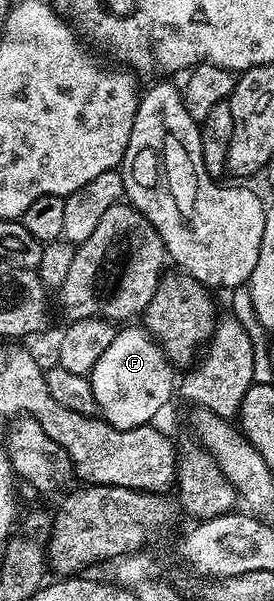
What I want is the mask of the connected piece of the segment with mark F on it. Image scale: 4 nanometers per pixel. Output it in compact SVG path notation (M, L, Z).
M144 326L122 327L115 331L114 340L95 361L87 378L100 418L115 429L126 431L152 424L153 418L168 405L169 398L175 395L175 368Z

